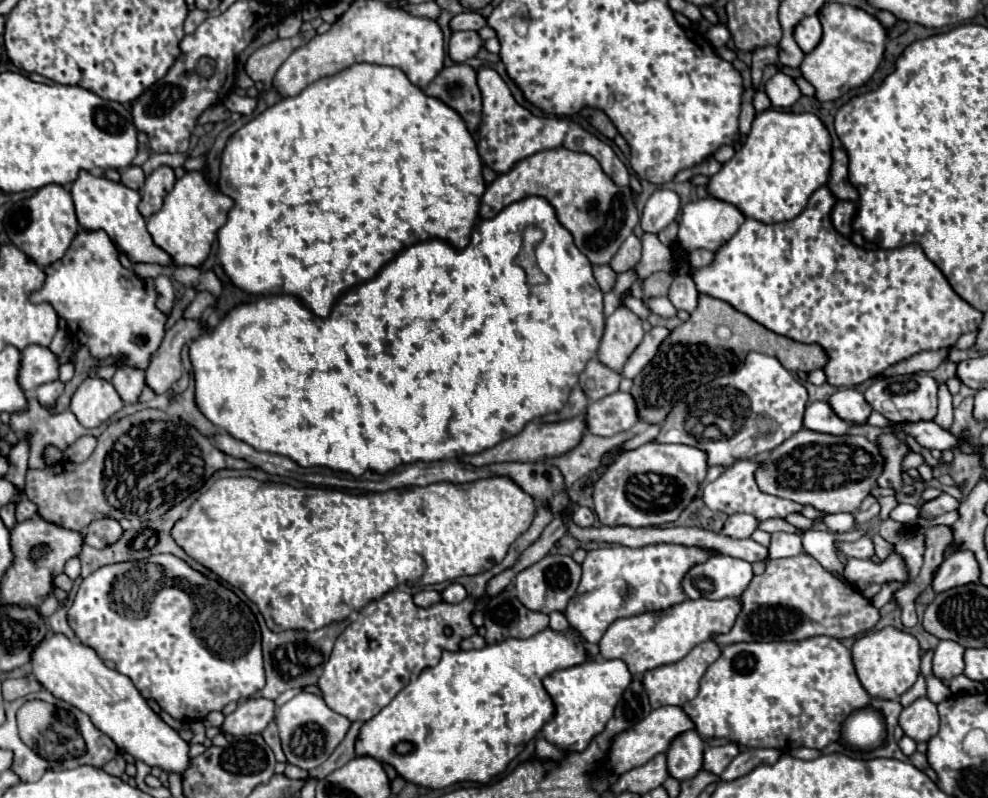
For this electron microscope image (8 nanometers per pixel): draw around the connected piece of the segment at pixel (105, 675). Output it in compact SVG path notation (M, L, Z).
M51 635L35 647L31 667L33 675L47 691L87 713L93 725L111 737L115 745L129 753L135 761L159 767L165 773L183 775L187 771L189 743L183 741L179 733L147 705L127 675L105 667L91 647L79 641L69 641L65 635Z

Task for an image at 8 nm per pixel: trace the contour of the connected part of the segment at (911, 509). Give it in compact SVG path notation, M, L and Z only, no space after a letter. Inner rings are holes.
M897 505L893 511L891 511L891 519L893 521L897 521L897 523L911 523L911 521L915 521L917 519L917 515L919 515L919 511L917 511L917 507L915 505Z

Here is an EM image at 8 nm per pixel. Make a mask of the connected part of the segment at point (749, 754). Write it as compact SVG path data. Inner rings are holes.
M749 749L749 751L743 751L729 763L729 767L723 771L721 779L723 781L733 781L737 777L747 775L757 765L762 763L773 765L779 757L781 757L779 749Z

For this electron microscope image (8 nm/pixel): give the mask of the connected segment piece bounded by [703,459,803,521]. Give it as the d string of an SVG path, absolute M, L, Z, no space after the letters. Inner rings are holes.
M741 459L735 461L723 475L719 475L713 483L707 483L703 487L703 501L709 509L713 511L723 511L727 515L731 513L749 513L753 517L757 517L759 521L763 519L771 519L771 517L787 517L789 513L797 513L803 509L803 505L795 503L795 501L787 501L769 493L763 493L755 481L755 469L759 469L759 465L763 465L761 461L755 459Z

